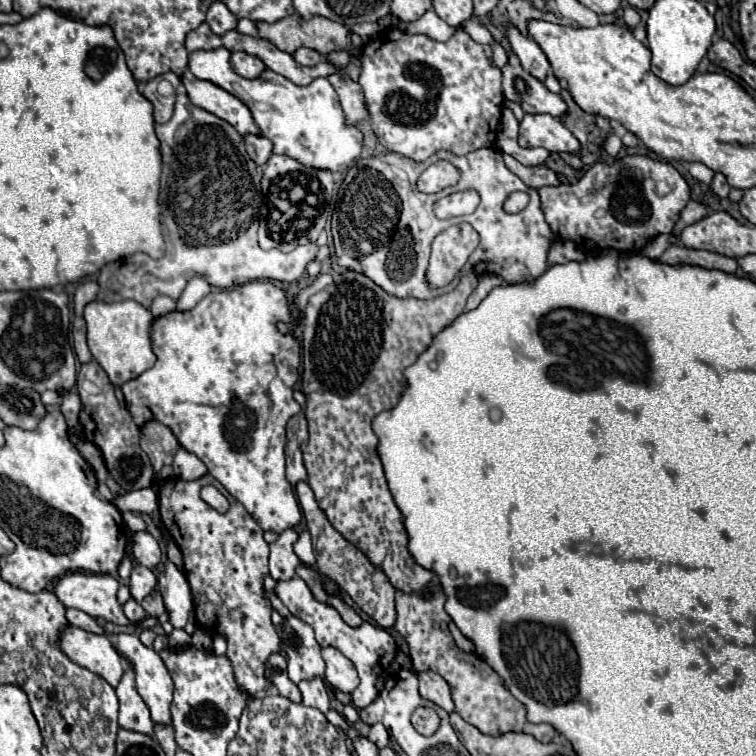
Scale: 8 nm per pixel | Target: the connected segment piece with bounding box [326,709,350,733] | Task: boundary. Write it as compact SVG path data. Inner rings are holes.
M330 709L328 713L326 713L326 719L334 725L334 727L338 727L338 729L342 729L342 731L350 731L350 725L348 725L348 721L338 713L338 711L334 711L334 709Z

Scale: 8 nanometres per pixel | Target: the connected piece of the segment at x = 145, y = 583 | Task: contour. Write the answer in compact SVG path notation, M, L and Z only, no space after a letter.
M134 563L132 575L130 575L130 593L132 593L132 597L138 603L142 603L142 599L146 595L150 595L154 587L156 587L156 575L154 575L154 571Z

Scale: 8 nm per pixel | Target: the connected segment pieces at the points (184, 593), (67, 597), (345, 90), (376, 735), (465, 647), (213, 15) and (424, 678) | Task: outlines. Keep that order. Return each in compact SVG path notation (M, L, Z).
M170 561L164 563L164 569L158 575L158 587L164 597L166 611L174 629L182 629L192 615L192 593L184 573Z
M68 573L64 575L58 583L56 583L56 597L72 609L80 609L92 617L104 617L106 621L118 623L118 625L133 624L141 628L152 628L158 624L158 619L154 617L146 617L140 622L132 623L124 617L122 613L122 605L116 599L118 593L118 581L110 575L94 575L94 573Z
M344 73L330 75L328 81L340 97L340 105L346 115L346 125L358 125L360 121L370 119L370 113L366 111L366 103L362 99L362 87L358 83L350 81Z
M374 723L374 725L370 727L368 739L370 739L372 743L376 743L378 749L384 749L386 745L390 745L390 735L388 735L388 731L386 731L386 727L384 727L382 723Z
M451 622L448 627L450 629L450 632L452 633L452 636L454 637L456 646L460 650L464 652L474 652L475 647L472 641L467 639L453 622Z
M216 1L216 3L212 3L212 7L208 9L206 23L210 25L210 29L212 29L216 35L224 35L226 31L236 29L238 17L236 17L234 13L230 13L224 3Z
M426 671L426 673L418 673L420 679L420 695L434 701L438 707L446 709L448 713L454 711L454 701L450 695L450 685L446 683L446 679L442 679L438 673Z

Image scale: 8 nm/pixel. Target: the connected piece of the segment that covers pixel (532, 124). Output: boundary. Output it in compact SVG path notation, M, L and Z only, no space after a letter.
M524 115L518 133L520 147L544 147L550 153L578 153L578 139L552 115Z

